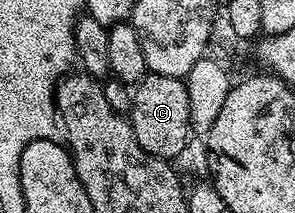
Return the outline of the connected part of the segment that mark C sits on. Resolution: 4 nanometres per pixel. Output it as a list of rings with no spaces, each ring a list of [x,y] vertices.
[[[147,73],[136,84],[133,91],[135,91],[133,94],[133,111],[128,111],[127,117],[133,123],[133,131],[139,140],[139,144],[147,153],[156,158],[164,158],[166,160],[180,159],[181,153],[191,139],[191,104],[188,102],[186,83],[179,78]]]

